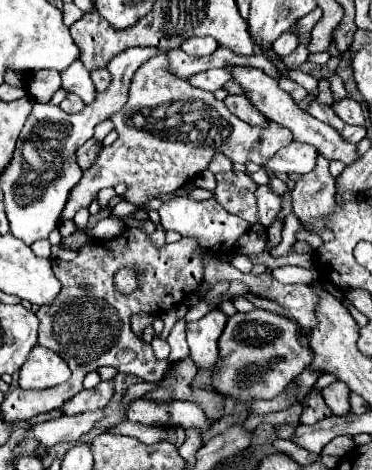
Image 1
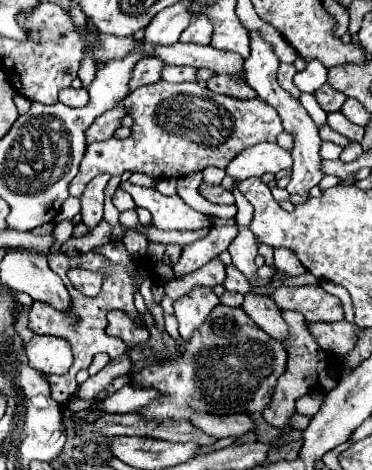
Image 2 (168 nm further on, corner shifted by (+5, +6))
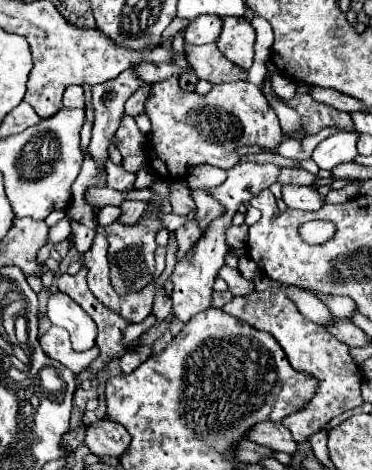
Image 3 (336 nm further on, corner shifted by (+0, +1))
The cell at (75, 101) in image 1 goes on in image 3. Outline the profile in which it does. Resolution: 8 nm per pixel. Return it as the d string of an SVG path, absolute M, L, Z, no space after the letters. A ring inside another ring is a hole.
M71 85L65 89L63 95L63 105L69 109L83 109L85 107L85 95L83 95L83 87L81 85Z

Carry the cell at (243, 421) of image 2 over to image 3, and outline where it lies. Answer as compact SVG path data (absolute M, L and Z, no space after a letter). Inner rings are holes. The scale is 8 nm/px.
M271 421L259 423L259 425L255 425L255 427L247 433L247 439L255 441L255 443L259 443L259 445L271 447L273 451L295 453L295 449L297 449L297 443L293 441L293 437L289 435L289 431L287 431L281 423L271 423Z

